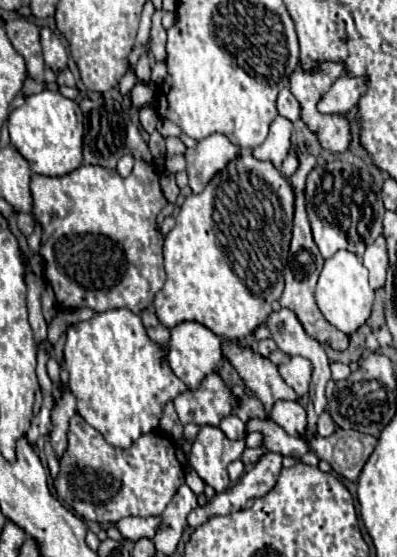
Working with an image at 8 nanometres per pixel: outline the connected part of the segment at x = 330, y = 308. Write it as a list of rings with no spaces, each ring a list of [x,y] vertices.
[[[338,251],[324,263],[316,285],[316,305],[330,325],[346,335],[352,335],[370,317],[372,303],[374,289],[368,285],[368,269],[362,265],[362,259],[358,255],[350,251]]]

